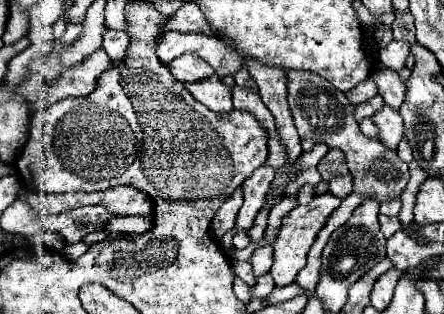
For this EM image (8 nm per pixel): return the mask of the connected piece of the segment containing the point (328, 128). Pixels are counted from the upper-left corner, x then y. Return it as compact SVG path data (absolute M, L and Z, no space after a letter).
M285 70L285 74L287 74L287 100L289 100L289 108L291 108L295 128L299 132L301 140L311 138L317 144L329 144L331 148L341 148L347 158L349 172L353 174L353 192L331 214L331 218L327 220L327 226L323 226L315 244L309 250L309 260L307 260L305 268L299 272L299 288L303 288L305 292L313 292L319 282L323 246L327 244L331 232L335 228L339 228L343 222L347 222L347 218L351 216L355 206L359 206L359 202L363 202L363 198L375 196L375 198L379 198L379 202L385 202L385 200L399 196L401 190L409 182L409 170L407 170L407 162L399 160L395 150L383 150L383 146L379 146L379 142L369 140L361 134L359 124L353 116L353 106L347 102L347 96L341 90L335 90L325 78L321 78L315 72Z

